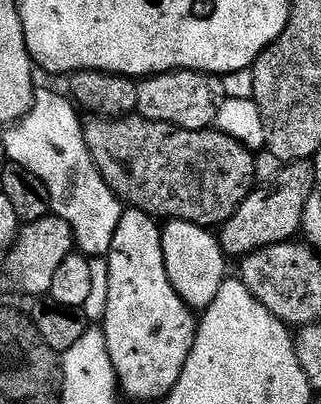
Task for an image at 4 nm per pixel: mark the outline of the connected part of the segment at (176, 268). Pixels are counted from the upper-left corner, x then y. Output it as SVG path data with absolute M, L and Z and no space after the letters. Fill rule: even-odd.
M168 220L162 226L163 262L169 275L169 283L173 283L173 291L181 295L181 299L192 311L202 311L217 299L217 291L221 291L221 283L228 280L227 264L229 258L219 245L218 236L210 228L194 225L188 221Z

